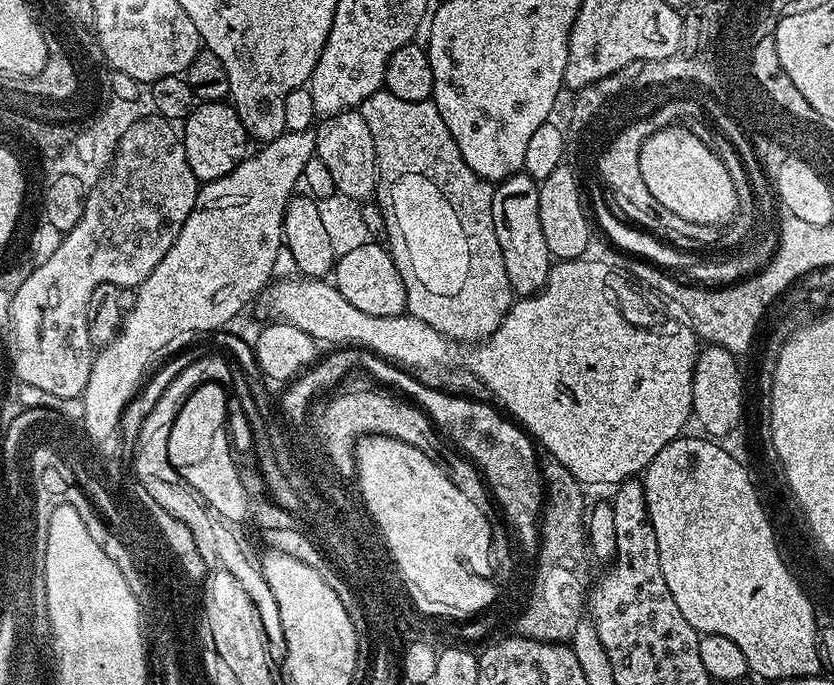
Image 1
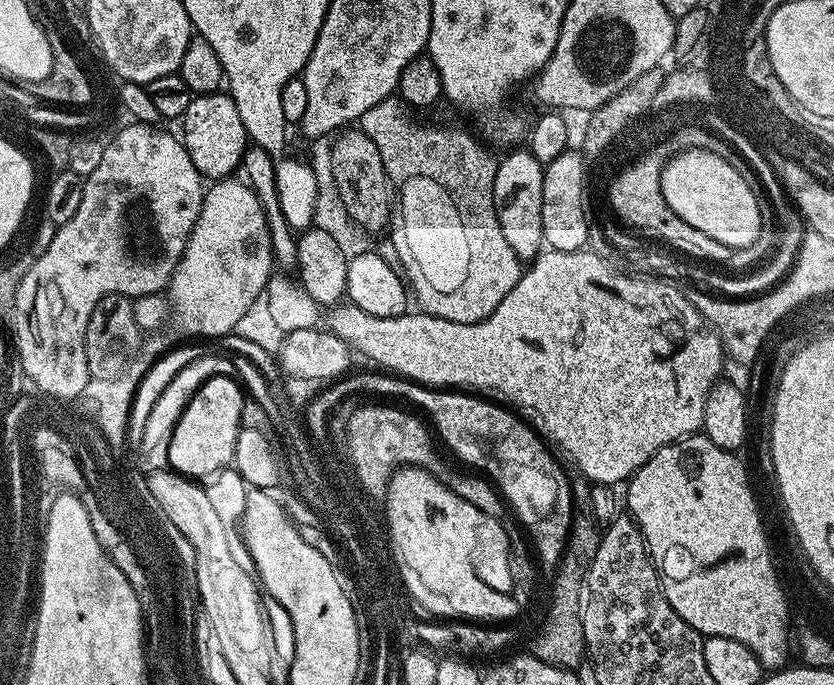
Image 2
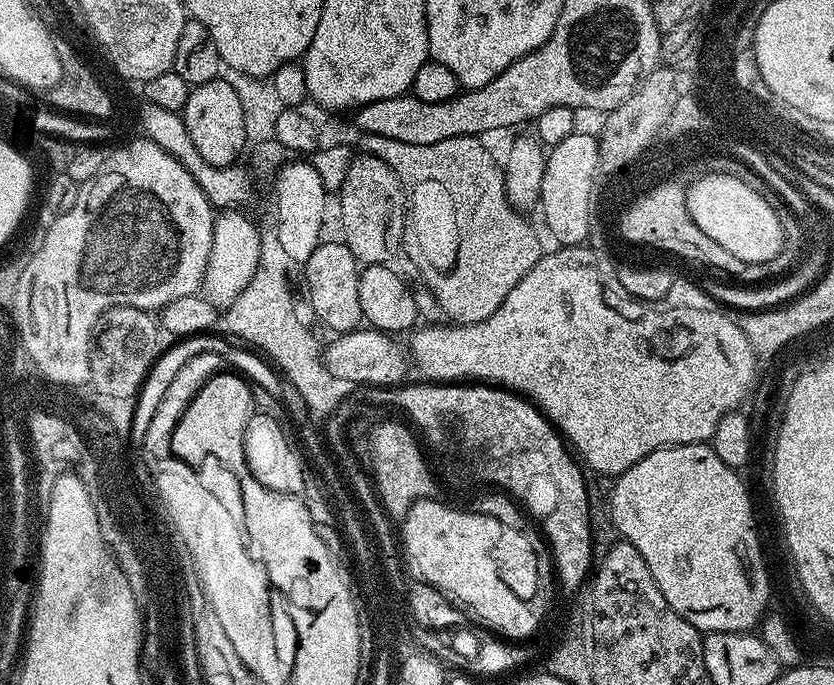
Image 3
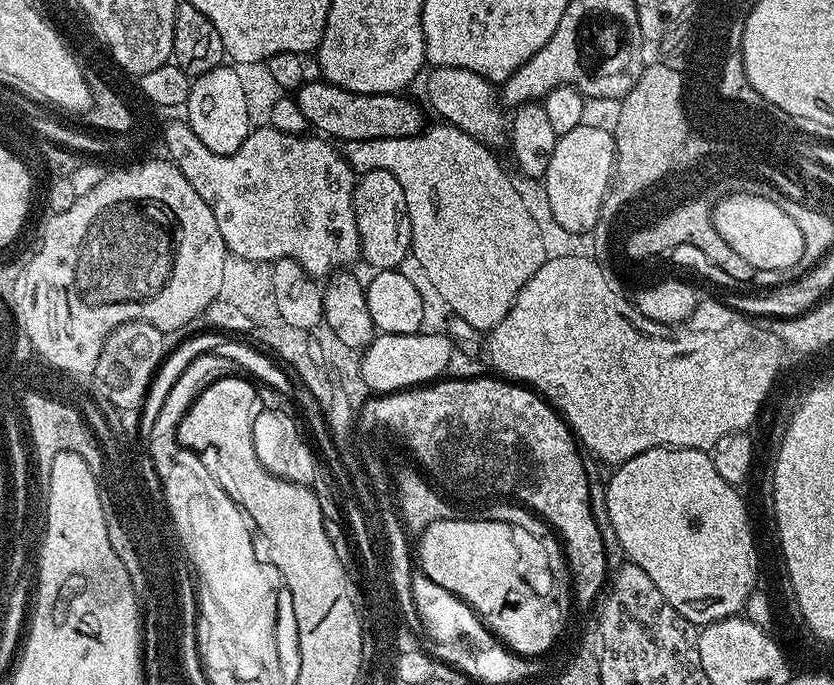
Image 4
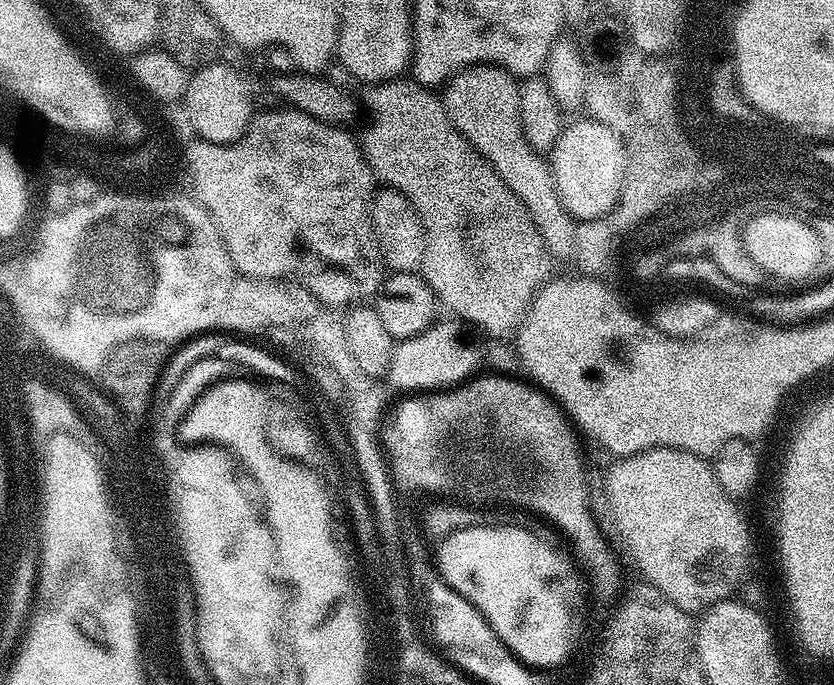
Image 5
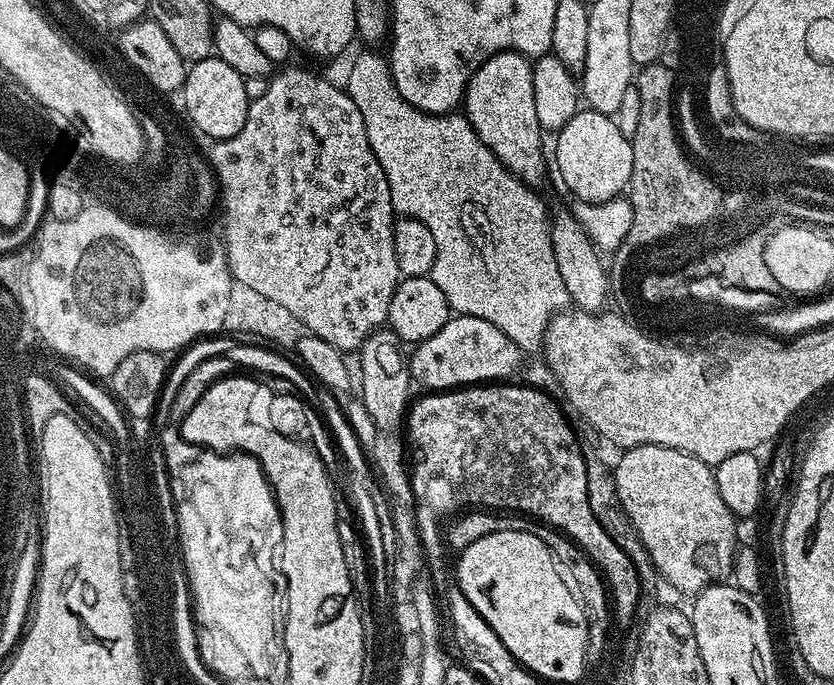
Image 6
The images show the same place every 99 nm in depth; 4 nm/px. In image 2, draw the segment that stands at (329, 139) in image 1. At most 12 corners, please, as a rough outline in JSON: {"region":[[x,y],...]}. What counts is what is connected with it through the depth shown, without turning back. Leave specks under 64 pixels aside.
{"region":[[359,130],[331,143],[334,178],[357,229],[385,231],[394,184]]}

